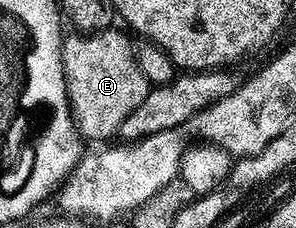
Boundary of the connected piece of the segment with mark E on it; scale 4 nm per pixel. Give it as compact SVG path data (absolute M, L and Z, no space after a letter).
M118 30L92 34L66 35L61 57L65 67L65 89L69 91L69 107L77 121L78 131L86 141L116 137L123 118L147 98L149 79L139 68L135 44Z

